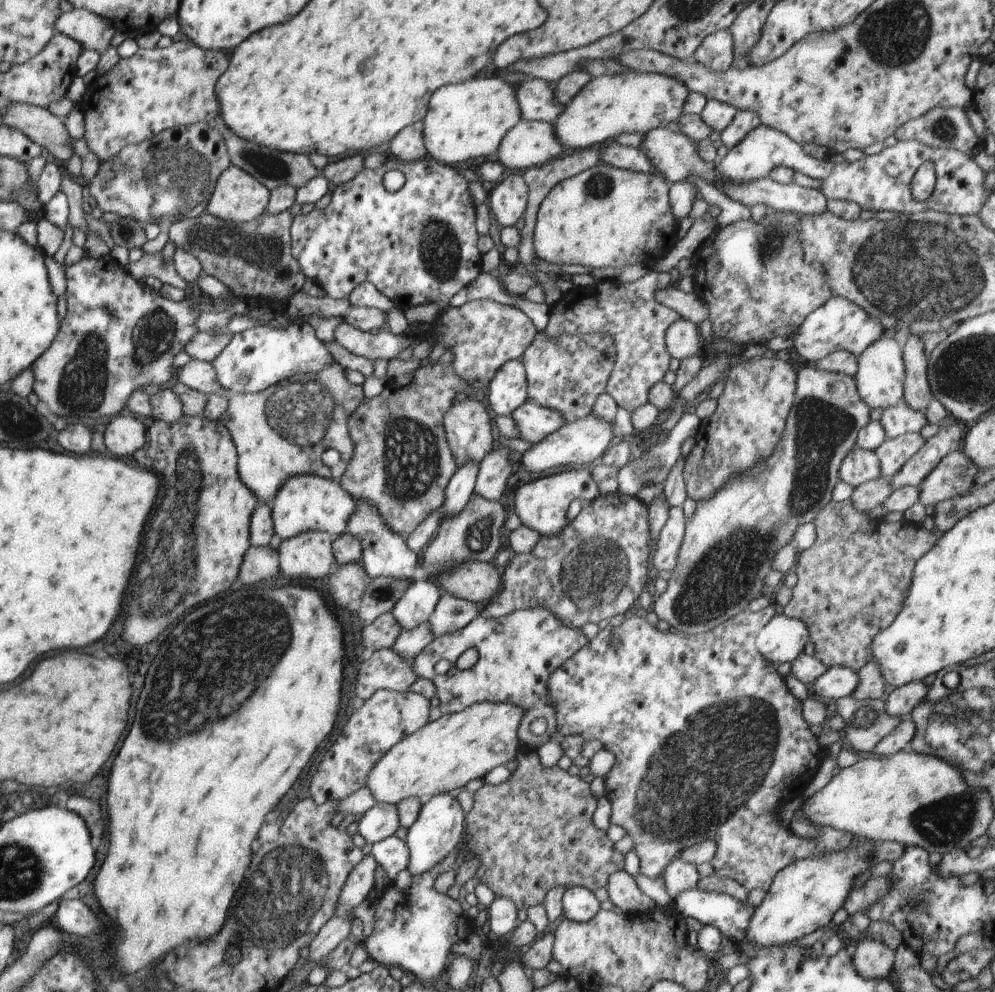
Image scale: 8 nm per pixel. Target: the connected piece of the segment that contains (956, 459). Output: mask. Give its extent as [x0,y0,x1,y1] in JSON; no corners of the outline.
[919,451,979,506]

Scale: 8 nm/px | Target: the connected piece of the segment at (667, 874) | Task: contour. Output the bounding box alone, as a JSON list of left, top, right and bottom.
[664,854,699,901]

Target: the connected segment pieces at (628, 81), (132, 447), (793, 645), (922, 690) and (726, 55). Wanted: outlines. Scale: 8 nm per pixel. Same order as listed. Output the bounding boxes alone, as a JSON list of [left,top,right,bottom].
[[556,70,690,150],[103,416,147,456],[755,611,809,666],[884,680,928,719],[693,30,734,72]]

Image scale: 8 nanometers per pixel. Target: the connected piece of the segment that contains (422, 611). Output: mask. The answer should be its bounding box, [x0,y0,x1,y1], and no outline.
[390,579,441,629]

